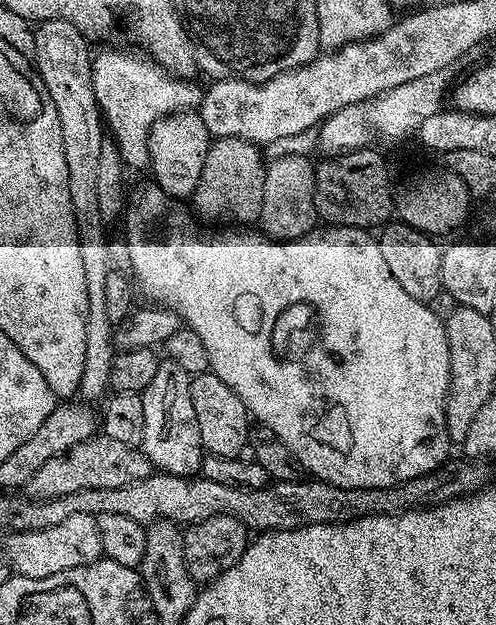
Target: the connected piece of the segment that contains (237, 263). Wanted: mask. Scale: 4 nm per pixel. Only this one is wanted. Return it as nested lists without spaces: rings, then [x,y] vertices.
[[[158,185],[150,186],[141,188],[139,196],[132,203],[130,200],[129,203],[131,220],[127,223],[127,251],[131,254],[131,265],[135,269],[136,276],[134,275],[134,278],[137,280],[138,290],[142,294],[144,291],[151,298],[148,300],[152,304],[162,305],[169,310],[176,311],[182,322],[186,326],[191,327],[193,333],[197,333],[197,337],[201,337],[201,341],[204,342],[205,349],[209,353],[209,361],[211,362],[209,369],[211,372],[217,377],[221,377],[221,381],[225,381],[225,385],[229,385],[235,390],[237,397],[241,397],[241,401],[247,406],[248,412],[262,426],[273,429],[273,433],[277,433],[277,437],[281,437],[281,441],[285,441],[285,445],[289,445],[289,449],[293,449],[293,457],[297,457],[297,461],[301,461],[303,470],[308,476],[317,478],[322,483],[337,485],[345,489],[381,489],[382,487],[396,487],[398,483],[404,483],[413,477],[427,475],[429,472],[436,471],[437,468],[444,466],[448,462],[447,454],[453,450],[453,444],[447,432],[447,422],[445,421],[445,405],[447,404],[447,390],[449,389],[449,341],[447,340],[447,328],[441,315],[439,319],[438,313],[434,311],[434,306],[417,301],[417,297],[409,297],[409,293],[405,293],[405,289],[401,289],[401,284],[398,283],[397,277],[393,277],[393,269],[389,269],[389,265],[381,258],[381,249],[378,242],[372,236],[370,239],[367,236],[370,234],[366,230],[358,227],[332,226],[330,229],[327,229],[324,235],[311,233],[302,239],[288,239],[286,241],[276,241],[270,237],[264,237],[262,234],[259,234],[260,236],[227,235],[224,239],[202,239],[197,232],[190,231],[185,224],[179,223],[180,204],[170,198]]]

